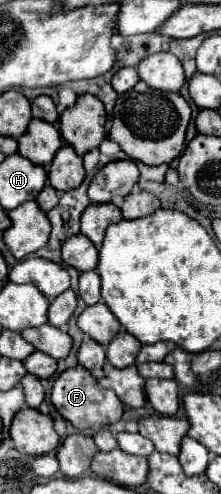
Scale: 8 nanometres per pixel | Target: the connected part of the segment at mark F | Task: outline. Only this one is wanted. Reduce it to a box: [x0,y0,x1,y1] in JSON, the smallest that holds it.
[51,365,125,431]

